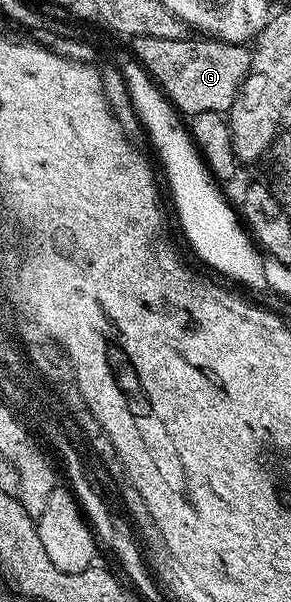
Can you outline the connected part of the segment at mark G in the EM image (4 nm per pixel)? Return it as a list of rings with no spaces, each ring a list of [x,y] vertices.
[[[138,37],[132,39],[130,50],[137,62],[151,75],[153,82],[160,87],[173,107],[185,116],[191,117],[198,113],[219,111],[227,113],[234,105],[240,92],[240,86],[246,81],[252,51],[242,43],[227,43],[211,37],[185,37],[183,39],[167,39],[166,37]]]

